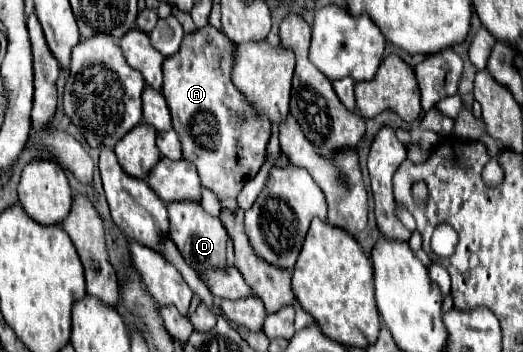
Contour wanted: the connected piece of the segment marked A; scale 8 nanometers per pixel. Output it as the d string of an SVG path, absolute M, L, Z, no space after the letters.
M204 26L196 32L190 32L184 36L180 50L174 56L168 56L164 60L164 88L162 94L168 102L170 116L172 116L172 128L176 130L180 144L182 144L182 156L184 160L192 162L198 170L198 176L202 180L202 186L210 188L220 200L222 198L236 198L238 192L244 188L248 180L252 180L266 158L266 144L270 140L270 124L262 120L252 108L242 100L242 94L232 84L232 54L236 44L228 40L220 30L212 26Z

